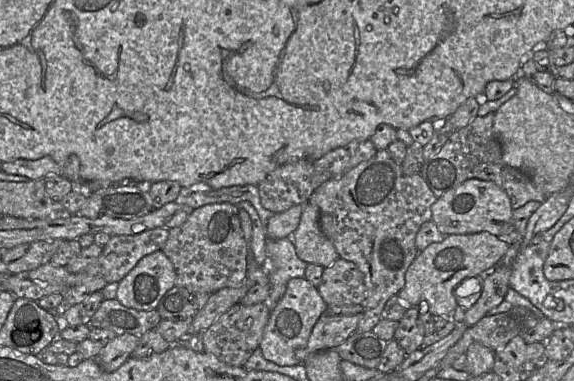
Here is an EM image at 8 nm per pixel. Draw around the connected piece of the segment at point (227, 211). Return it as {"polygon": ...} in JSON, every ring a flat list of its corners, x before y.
{"polygon":[[208,204,195,209,182,225,169,230,162,251,175,268,175,285,189,291,212,294,222,288,239,287,247,279,247,241,234,204]]}

